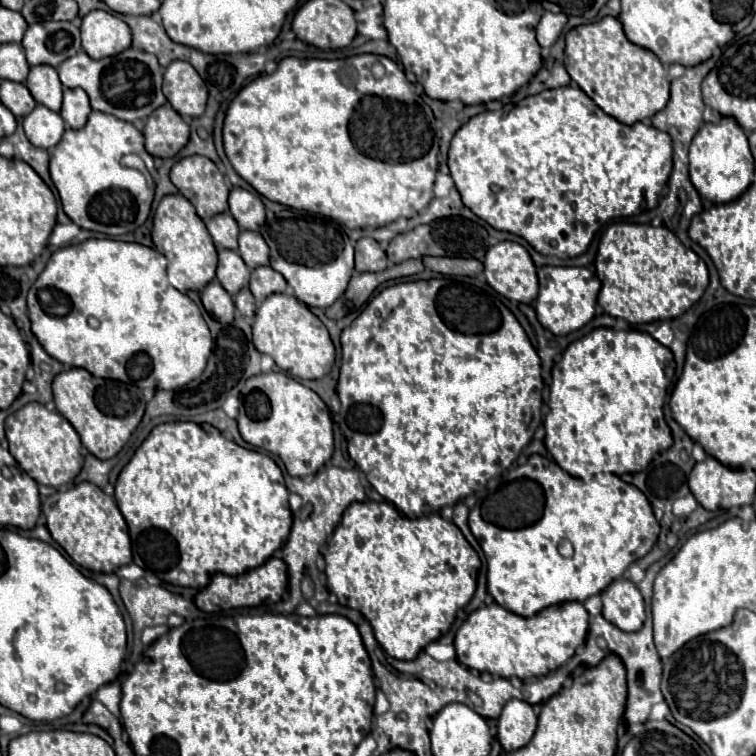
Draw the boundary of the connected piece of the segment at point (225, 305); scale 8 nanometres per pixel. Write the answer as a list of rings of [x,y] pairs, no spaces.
[[[213,280],[205,286],[205,290],[201,292],[201,302],[205,306],[205,310],[221,324],[229,324],[233,322],[233,314],[235,314],[235,304],[233,298],[225,292],[225,288]]]

